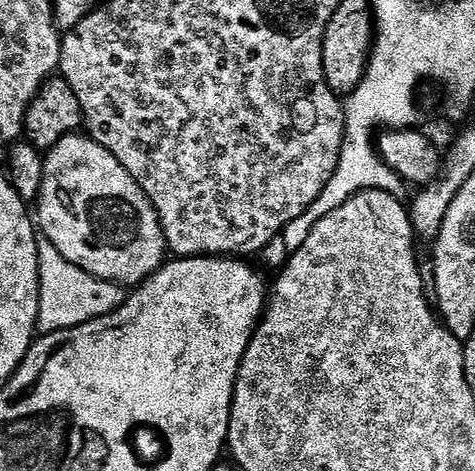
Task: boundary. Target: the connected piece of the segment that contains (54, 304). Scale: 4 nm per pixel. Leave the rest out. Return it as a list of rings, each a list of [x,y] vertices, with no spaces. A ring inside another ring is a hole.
[[[40,237],[37,241],[37,257],[39,258],[39,321],[38,330],[43,333],[52,331],[68,331],[77,325],[85,325],[97,317],[105,317],[113,313],[125,302],[128,292],[120,284],[105,281],[101,277],[93,277],[93,273],[85,273],[73,261],[65,261],[61,253],[49,242]]]

